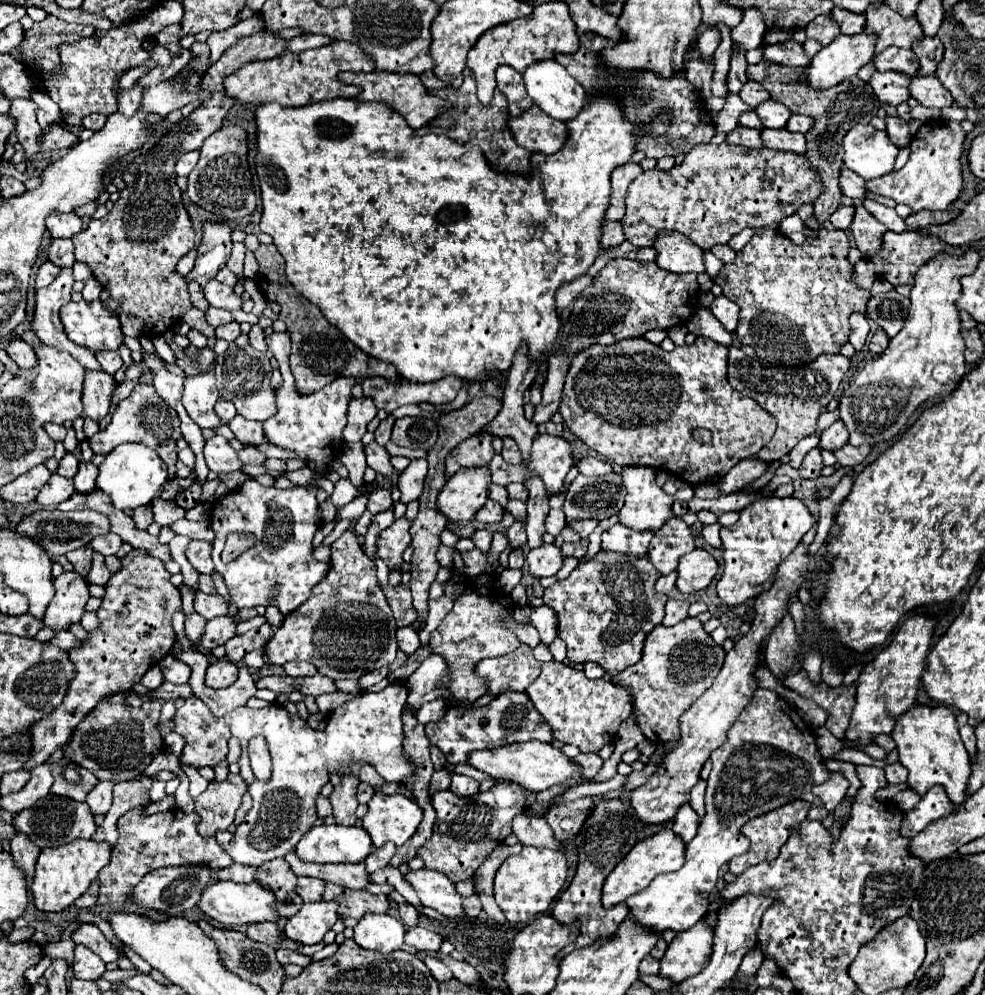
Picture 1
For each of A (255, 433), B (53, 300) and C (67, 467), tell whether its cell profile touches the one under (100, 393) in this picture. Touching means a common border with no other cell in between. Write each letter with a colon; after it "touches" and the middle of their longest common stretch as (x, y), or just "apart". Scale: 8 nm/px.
A: apart
B: touches (93, 370)
C: apart

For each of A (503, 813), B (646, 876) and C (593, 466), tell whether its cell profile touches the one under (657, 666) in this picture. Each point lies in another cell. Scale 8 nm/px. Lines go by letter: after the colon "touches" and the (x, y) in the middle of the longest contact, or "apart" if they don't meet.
A: apart
B: apart
C: apart

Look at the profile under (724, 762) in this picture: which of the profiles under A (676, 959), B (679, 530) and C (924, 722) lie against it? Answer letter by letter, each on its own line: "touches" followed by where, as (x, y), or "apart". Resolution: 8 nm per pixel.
A: touches (692, 925)
B: apart
C: apart

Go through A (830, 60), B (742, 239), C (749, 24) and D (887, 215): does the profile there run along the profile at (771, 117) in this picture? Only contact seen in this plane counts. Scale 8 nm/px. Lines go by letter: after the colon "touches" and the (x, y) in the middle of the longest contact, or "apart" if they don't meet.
A: apart
B: apart
C: apart
D: apart

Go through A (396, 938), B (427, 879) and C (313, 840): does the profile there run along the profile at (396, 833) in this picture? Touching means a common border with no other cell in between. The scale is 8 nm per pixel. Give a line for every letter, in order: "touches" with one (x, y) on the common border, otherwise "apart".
A: apart
B: apart
C: touches (369, 835)

